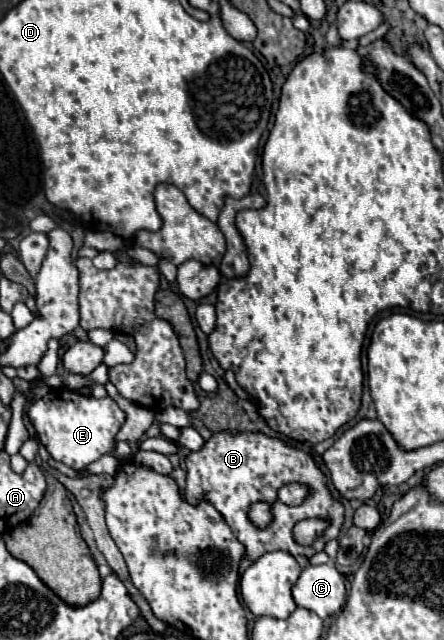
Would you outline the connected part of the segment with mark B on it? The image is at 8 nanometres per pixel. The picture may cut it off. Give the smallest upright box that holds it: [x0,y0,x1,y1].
[186,431,344,561]

